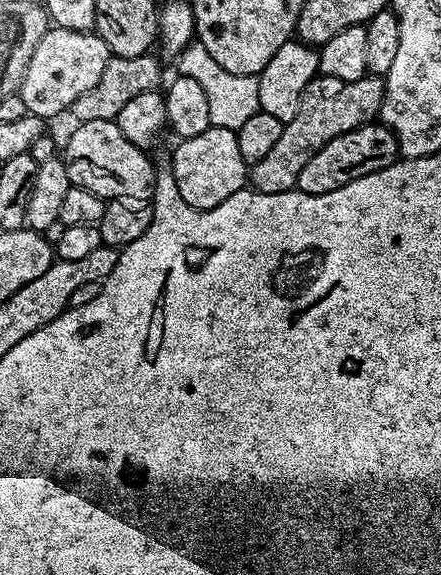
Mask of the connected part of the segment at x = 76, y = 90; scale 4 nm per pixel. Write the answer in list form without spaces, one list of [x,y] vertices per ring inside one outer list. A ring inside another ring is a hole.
[[[60,26],[47,29],[45,36],[41,36],[41,44],[37,44],[37,48],[33,48],[33,56],[29,56],[29,68],[25,68],[25,76],[17,91],[21,100],[25,100],[28,114],[35,114],[41,119],[50,120],[50,118],[57,117],[62,110],[63,113],[70,111],[73,100],[77,100],[77,96],[89,92],[89,88],[93,88],[97,84],[97,80],[101,80],[101,72],[105,72],[105,64],[109,64],[112,57],[105,40],[101,40],[94,32],[66,30]]]

